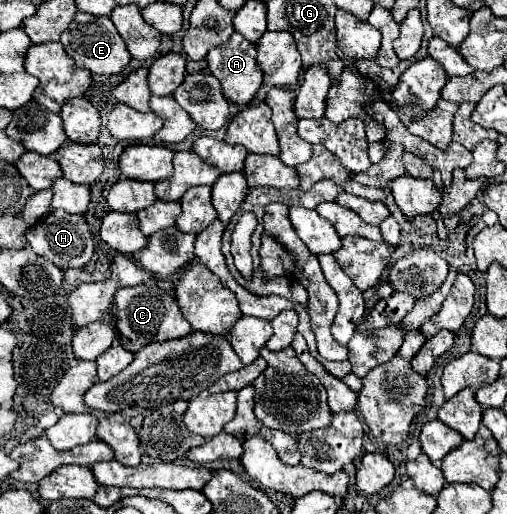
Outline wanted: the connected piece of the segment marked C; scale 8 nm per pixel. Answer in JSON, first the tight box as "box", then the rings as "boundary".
{"box":[113,284,191,352],"boundary":[[[137,284],[137,286],[121,288],[115,294],[113,308],[115,308],[113,316],[115,316],[115,328],[119,332],[119,340],[129,352],[137,352],[151,342],[173,340],[187,336],[191,332],[191,324],[183,318],[175,298],[153,284]]]}

